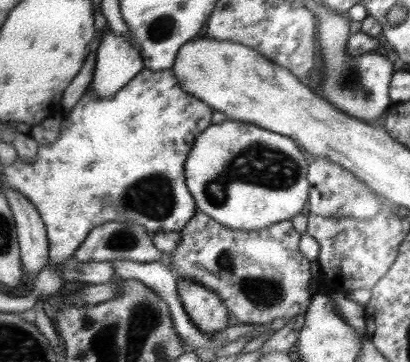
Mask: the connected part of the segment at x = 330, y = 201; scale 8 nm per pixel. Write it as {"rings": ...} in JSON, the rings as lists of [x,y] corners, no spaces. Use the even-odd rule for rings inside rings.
{"rings":[[[328,158],[319,160],[310,159],[308,165],[309,199],[305,212],[323,217],[333,215],[348,215],[359,219],[371,219],[382,210],[383,197],[369,191],[363,183],[359,182],[345,168],[330,162]]]}

